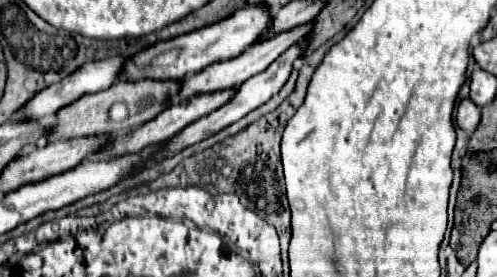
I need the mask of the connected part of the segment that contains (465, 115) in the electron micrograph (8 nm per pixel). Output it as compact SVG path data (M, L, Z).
M469 98L461 100L459 106L457 106L457 126L459 126L467 136L471 136L471 134L475 132L477 124L479 124L479 120L481 120L481 108L475 106Z

